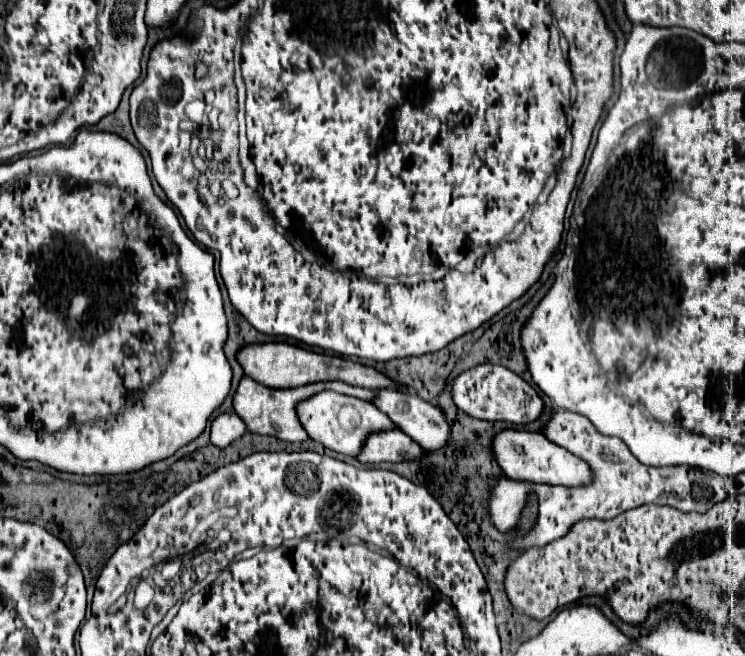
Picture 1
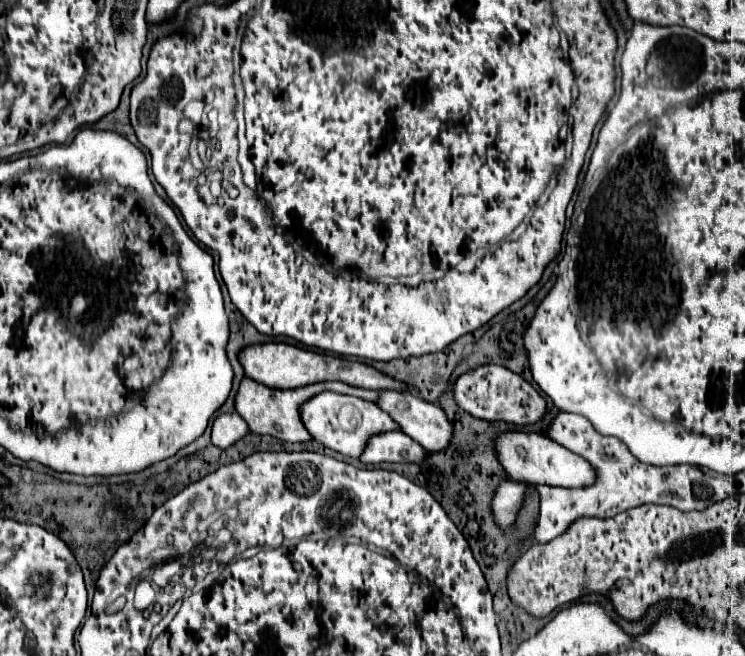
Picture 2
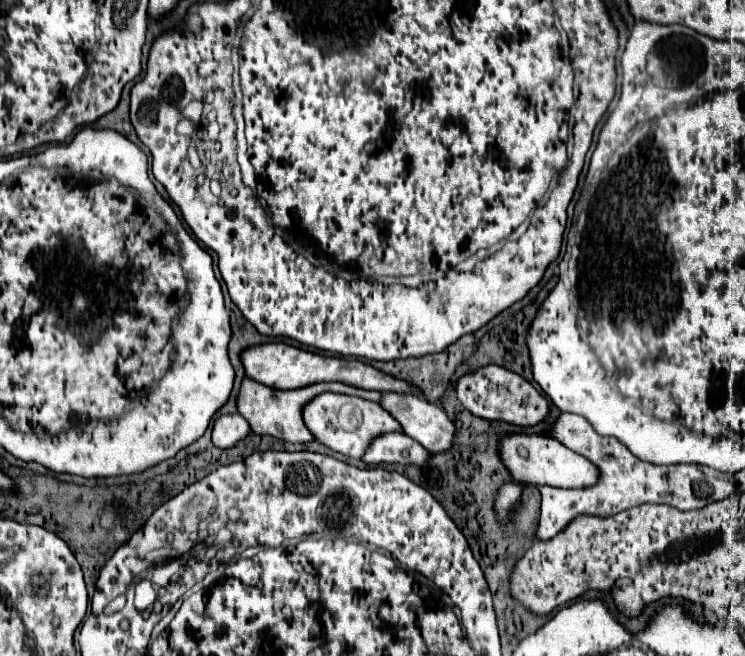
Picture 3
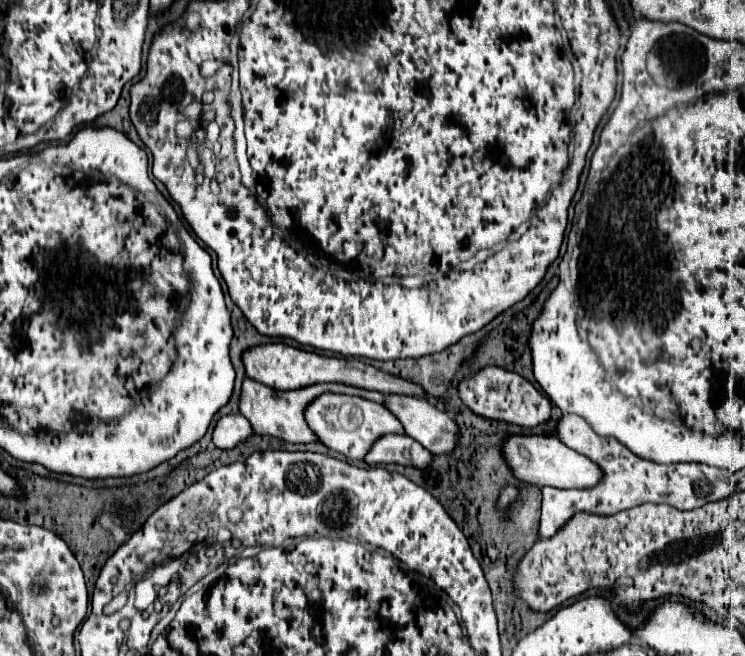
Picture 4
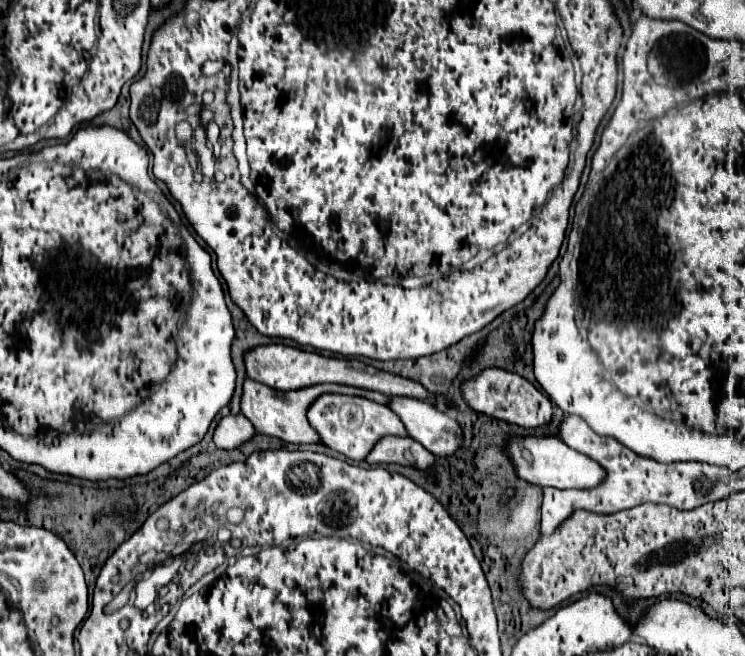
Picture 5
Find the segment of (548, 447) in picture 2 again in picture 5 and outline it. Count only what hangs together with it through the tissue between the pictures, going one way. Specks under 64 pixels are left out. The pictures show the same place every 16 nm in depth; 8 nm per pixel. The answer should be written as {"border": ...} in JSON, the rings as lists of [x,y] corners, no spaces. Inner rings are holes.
{"border":[[[536,436],[516,438],[512,440],[512,444],[508,444],[508,456],[512,458],[516,474],[522,480],[530,484],[538,484],[542,488],[546,486],[560,488],[560,490],[594,488],[606,480],[606,472],[604,468],[600,468],[600,464],[596,464],[596,460],[568,448],[560,438],[536,438]]]}

